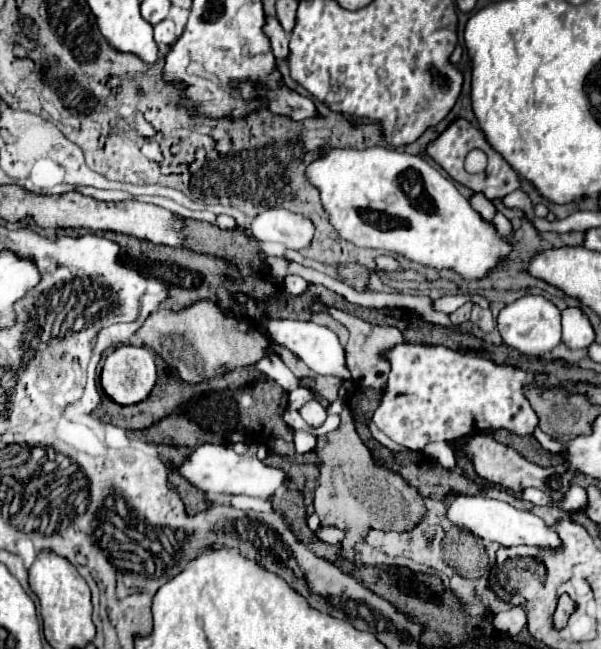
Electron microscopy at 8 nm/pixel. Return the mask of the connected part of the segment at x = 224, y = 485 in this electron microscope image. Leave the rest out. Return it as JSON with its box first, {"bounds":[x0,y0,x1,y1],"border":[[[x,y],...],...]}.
{"bounds":[178,444,290,498],"border":[[[204,444],[198,446],[192,456],[184,460],[182,466],[178,466],[178,472],[192,482],[196,488],[202,492],[214,496],[214,494],[224,494],[224,496],[236,496],[236,494],[246,494],[246,496],[260,496],[260,498],[272,498],[280,486],[286,486],[290,480],[282,468],[274,468],[264,464],[254,450],[248,450],[246,454],[236,454],[230,446],[224,444]]]}

